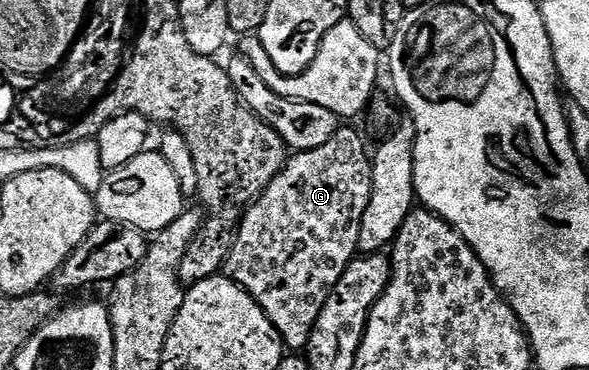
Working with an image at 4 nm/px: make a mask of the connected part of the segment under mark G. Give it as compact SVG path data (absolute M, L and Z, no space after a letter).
M342 125L335 132L335 136L331 136L331 140L327 140L327 144L319 144L319 148L296 151L286 161L284 168L279 172L279 176L275 176L275 180L271 180L269 187L254 202L249 203L247 209L242 213L237 233L233 235L233 246L229 249L229 255L223 267L224 277L231 279L233 282L238 282L256 300L259 308L263 308L267 320L271 320L271 324L279 332L282 343L288 349L290 346L293 349L290 351L293 352L304 351L305 345L309 343L311 328L315 326L315 320L319 318L319 312L323 310L323 304L327 304L327 296L333 291L335 284L339 284L343 272L358 253L359 224L363 220L363 212L367 212L367 204L371 200L371 172L373 171L373 164L370 151L368 149L365 151L365 142L361 139L360 132L352 130L349 126L352 125Z

